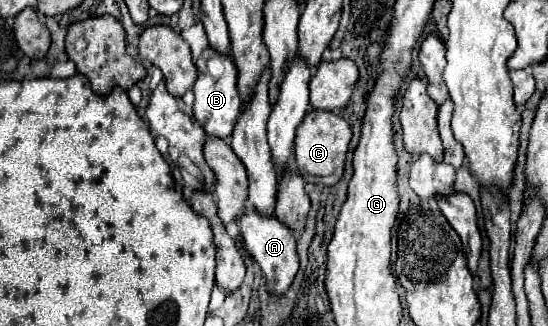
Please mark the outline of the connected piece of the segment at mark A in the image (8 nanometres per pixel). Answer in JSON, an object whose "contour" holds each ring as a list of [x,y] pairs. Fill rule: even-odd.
{"contour":[[[249,209],[241,221],[241,233],[243,233],[243,239],[245,239],[245,245],[247,245],[247,251],[251,253],[251,257],[257,261],[257,265],[261,267],[263,271],[263,277],[265,277],[265,287],[269,293],[273,295],[285,295],[299,271],[299,257],[297,257],[297,249],[295,249],[295,235],[283,225],[283,223],[277,223],[275,217],[267,219],[259,213],[255,213],[253,209]]]}

